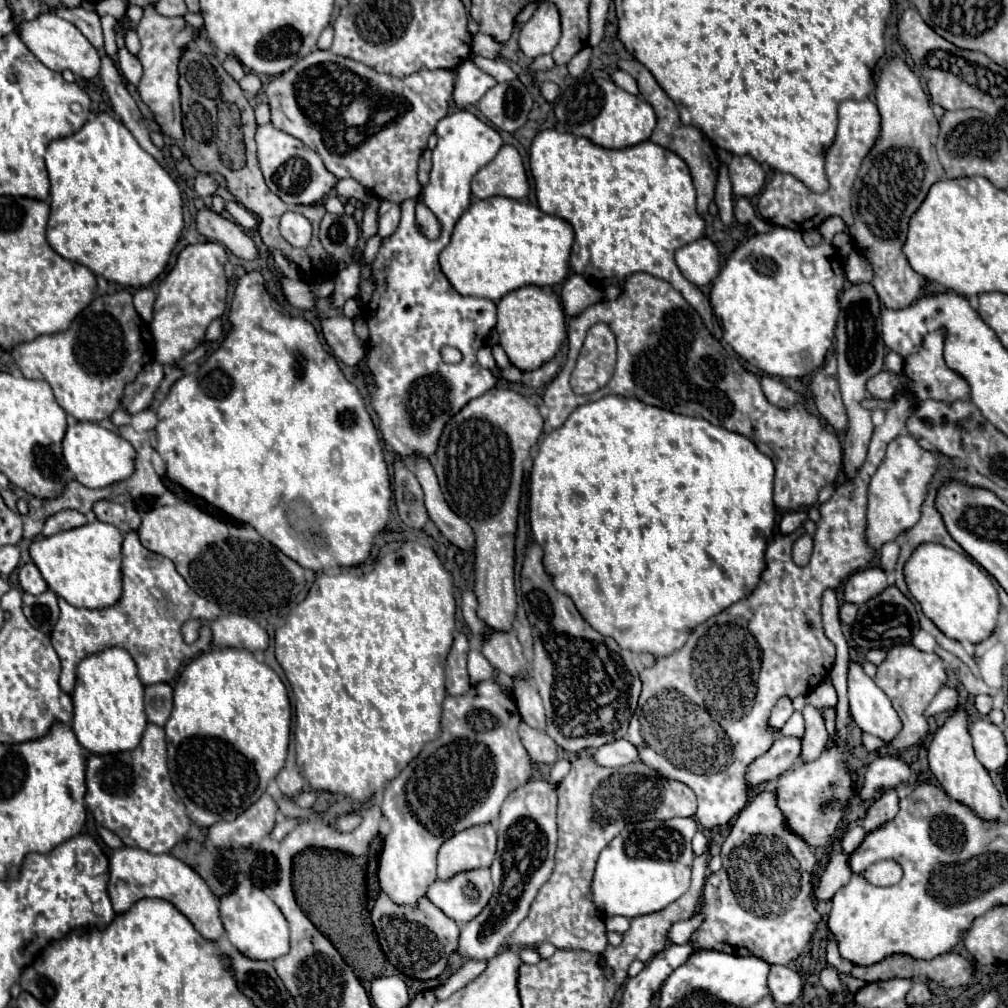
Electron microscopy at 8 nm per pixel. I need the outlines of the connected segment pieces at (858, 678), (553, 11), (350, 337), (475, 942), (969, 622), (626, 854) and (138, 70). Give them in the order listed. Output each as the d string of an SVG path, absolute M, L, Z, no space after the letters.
M850 661L848 665L848 701L850 713L864 733L876 735L886 743L896 737L900 721L890 699L856 661Z
M540 1L530 21L520 29L520 49L526 57L540 57L552 53L560 39L560 15L554 3Z
M336 315L330 319L320 319L324 339L334 351L334 357L346 365L358 365L366 353L366 345L356 337L352 329L352 319L346 315Z
M532 779L522 789L516 789L510 793L510 797L502 805L502 813L498 819L498 853L490 867L492 881L494 881L494 897L490 899L490 905L470 923L462 925L462 937L460 937L460 951L466 951L470 959L490 959L498 953L498 949L508 941L510 933L528 917L528 909L532 901L536 899L540 887L550 879L554 871L554 853L558 843L558 831L556 831L556 787L544 779Z
M920 545L904 567L906 583L924 615L950 639L980 643L988 639L998 621L1000 599L990 577L968 557L944 545Z
M692 817L628 825L600 853L592 883L594 903L598 909L608 917L624 915L632 919L662 911L678 897L682 897L690 887L690 865L694 861L690 841L694 833L696 823Z
M118 49L118 61L120 61L120 69L124 73L124 77L132 83L132 85L138 85L140 77L142 77L142 65L140 61L126 49Z

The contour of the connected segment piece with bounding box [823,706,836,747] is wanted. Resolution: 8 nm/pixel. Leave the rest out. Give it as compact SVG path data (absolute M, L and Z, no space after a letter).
M826 706L824 709L824 717L825 717L825 725L826 729L828 731L828 741L826 743L826 746L830 745L830 741L832 741L832 735L835 731L835 716L836 712L835 709L829 706Z

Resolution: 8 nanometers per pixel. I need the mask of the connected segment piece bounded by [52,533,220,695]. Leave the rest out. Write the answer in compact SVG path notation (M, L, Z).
M136 533L124 535L122 545L122 569L124 569L124 593L122 599L108 609L78 609L58 597L60 619L52 629L52 645L62 661L60 687L72 695L76 683L76 667L88 655L100 653L108 647L126 649L138 667L138 677L144 685L174 683L184 663L196 657L200 651L196 645L188 645L182 639L180 627L190 619L214 621L220 617L220 607L196 595L186 581L178 575L174 563L168 557L148 551Z

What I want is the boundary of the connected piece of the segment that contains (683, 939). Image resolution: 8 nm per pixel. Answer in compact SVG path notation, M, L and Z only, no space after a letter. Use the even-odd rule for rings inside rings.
M698 911L694 917L690 917L690 919L686 919L686 921L674 923L672 929L670 929L670 933L668 933L668 939L670 939L672 943L678 943L678 945L688 943L690 937L692 937L692 933L702 925L702 921L704 921L704 913Z

